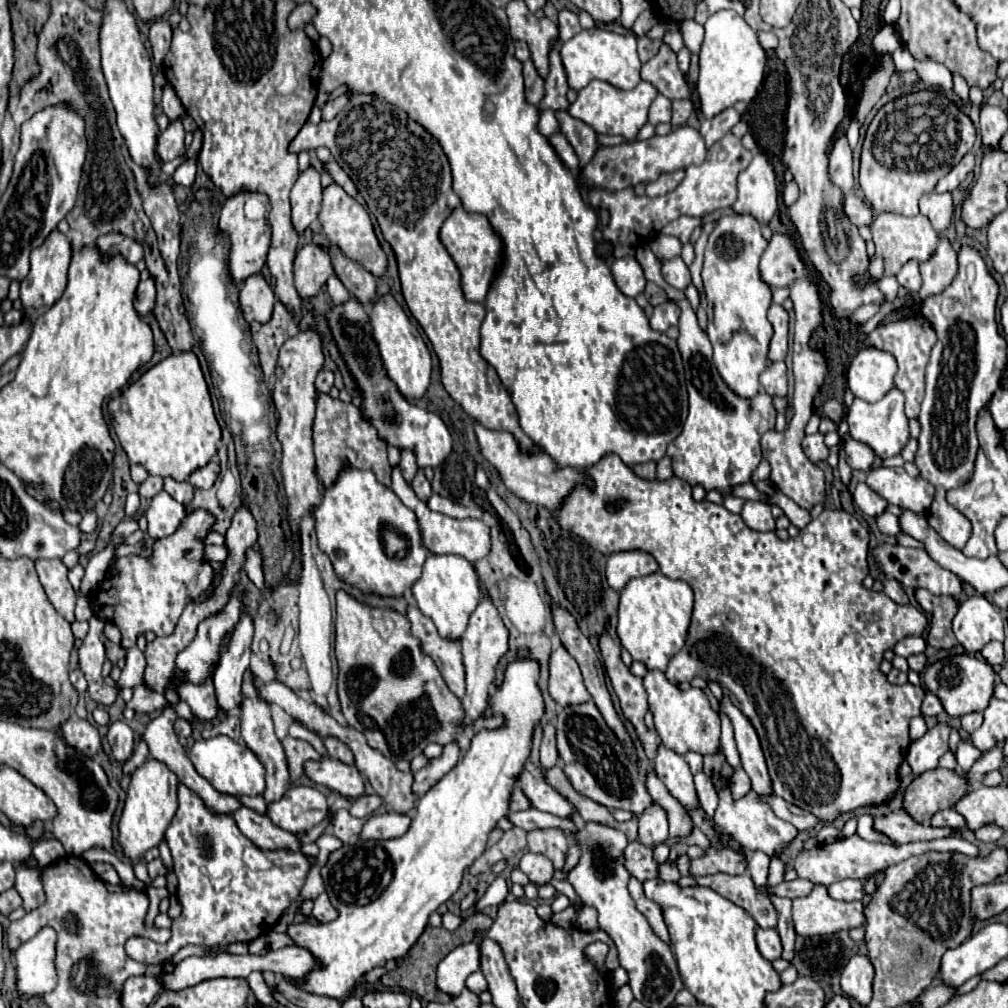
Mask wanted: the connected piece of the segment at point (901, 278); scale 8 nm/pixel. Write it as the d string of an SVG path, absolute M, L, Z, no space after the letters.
M908 261L896 275L898 283L906 289L906 291L912 291L916 293L922 285L922 277L920 277L920 269L918 269L918 263L916 261Z

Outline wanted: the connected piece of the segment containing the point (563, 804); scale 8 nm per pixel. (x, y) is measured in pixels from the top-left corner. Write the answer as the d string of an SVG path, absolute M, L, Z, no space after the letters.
M524 769L516 777L516 783L522 787L524 795L528 797L532 807L536 807L538 811L552 813L558 817L570 817L572 815L572 805L552 785L548 785L542 777L536 777Z

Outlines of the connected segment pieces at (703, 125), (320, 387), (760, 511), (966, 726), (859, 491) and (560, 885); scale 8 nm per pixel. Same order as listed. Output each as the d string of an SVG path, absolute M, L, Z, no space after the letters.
M730 107L724 109L720 115L716 115L714 119L706 119L702 117L702 113L698 113L698 119L700 119L700 135L704 137L706 147L712 147L740 121L740 113L734 107Z
M320 371L318 377L316 377L316 393L322 395L322 393L328 393L334 385L334 373L332 371Z
M746 501L742 509L742 519L754 531L774 531L774 517L766 503Z
M968 713L962 717L962 729L966 733L976 731L980 725L982 725L982 713Z
M858 483L856 485L856 489L854 489L854 503L866 513L866 515L870 515L870 517L876 517L876 515L880 515L880 513L884 513L886 511L886 501L880 497L880 495L876 495L866 483Z
M552 878L552 881L549 882L552 886L556 888L556 891L560 891L560 893L564 893L568 899L570 899L570 905L574 905L578 911L582 909L582 901L578 899L578 895L576 895L576 891L574 891L574 887L568 883L567 880L557 880L556 878Z

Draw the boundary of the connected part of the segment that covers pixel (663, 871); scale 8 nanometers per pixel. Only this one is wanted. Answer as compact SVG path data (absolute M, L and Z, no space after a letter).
M664 863L660 865L660 879L662 881L680 881L680 871L672 865L672 863Z

